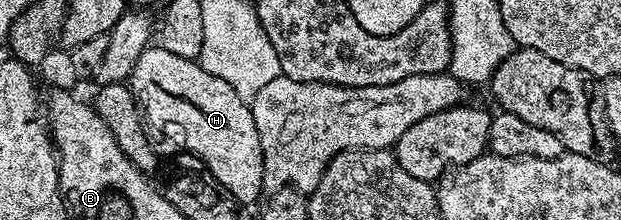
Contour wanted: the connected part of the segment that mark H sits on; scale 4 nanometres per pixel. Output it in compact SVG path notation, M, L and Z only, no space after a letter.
M148 47L143 51L140 59L136 59L128 84L140 102L140 117L151 146L162 144L166 153L186 148L206 164L207 171L211 173L209 176L239 203L250 203L246 201L263 196L262 148L247 98L224 83L224 79L204 71L197 60L180 59L180 55L172 55L172 51L164 51L161 47Z

